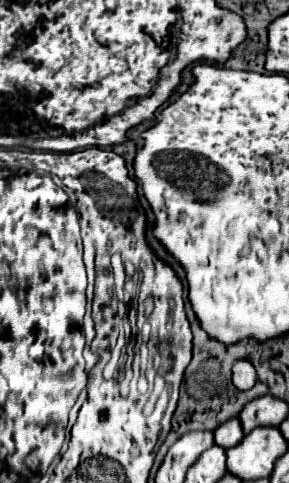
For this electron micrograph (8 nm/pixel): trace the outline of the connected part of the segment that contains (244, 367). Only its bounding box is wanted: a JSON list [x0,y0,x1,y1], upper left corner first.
[232,359,256,391]

